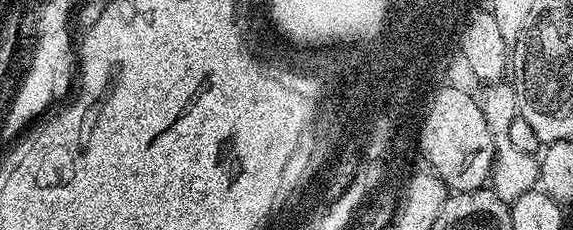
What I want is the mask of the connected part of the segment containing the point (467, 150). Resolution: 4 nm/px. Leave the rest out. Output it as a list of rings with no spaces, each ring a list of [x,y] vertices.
[[[442,87],[434,95],[424,144],[433,163],[440,167],[437,178],[445,175],[455,193],[482,190],[491,179],[495,136],[487,125],[487,117],[483,117],[480,102],[473,100],[472,94],[455,88]]]

